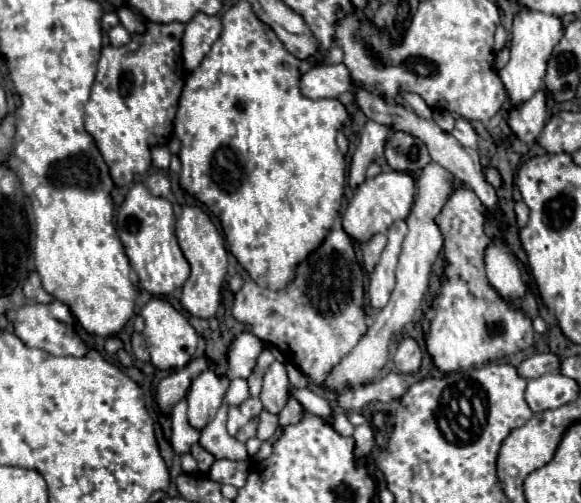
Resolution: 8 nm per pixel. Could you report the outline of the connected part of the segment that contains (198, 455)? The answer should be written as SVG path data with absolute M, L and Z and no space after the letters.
M192 445L192 457L198 461L198 469L202 471L202 473L208 473L210 471L210 467L212 467L212 463L216 461L216 457L212 455L212 453L208 453L202 445Z

